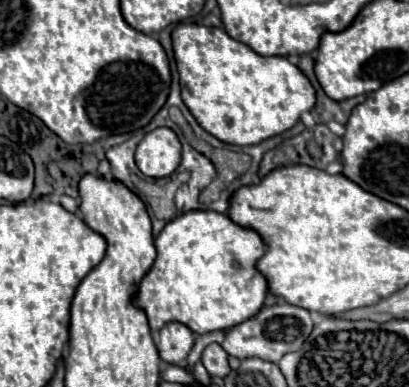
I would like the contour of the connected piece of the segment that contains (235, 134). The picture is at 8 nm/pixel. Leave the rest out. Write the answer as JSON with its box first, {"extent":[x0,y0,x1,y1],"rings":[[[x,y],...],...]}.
{"extent":[172,22,316,146],"rings":[[[180,22],[176,30],[172,30],[172,48],[174,40],[176,40],[174,56],[180,76],[182,100],[192,112],[192,116],[198,120],[198,124],[222,142],[234,146],[258,144],[266,138],[272,138],[292,128],[300,118],[300,114],[316,104],[316,92],[310,80],[294,64],[290,64],[284,56],[260,56],[250,46],[230,38],[222,28]]]}

